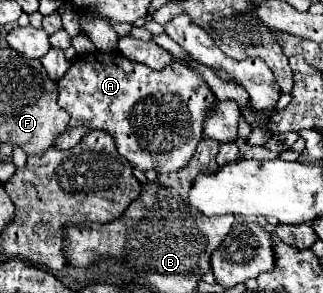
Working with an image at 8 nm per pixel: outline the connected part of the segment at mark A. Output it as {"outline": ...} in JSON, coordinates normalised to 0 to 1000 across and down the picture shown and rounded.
{"outline":[[[368,177],[238,184],[176,300],[183,362],[220,389],[220,410],[164,498],[214,512],[245,491],[263,451],[319,444],[344,457],[362,519],[437,587],[567,573],[628,471],[628,416],[666,341],[641,280],[591,225],[523,212],[486,246]]]}

